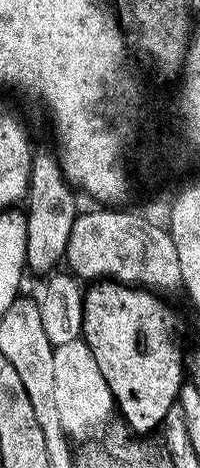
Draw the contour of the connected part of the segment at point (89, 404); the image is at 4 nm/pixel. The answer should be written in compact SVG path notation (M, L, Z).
M82 339L62 343L54 348L54 396L58 406L58 419L73 442L84 443L95 438L95 433L111 419L112 413L114 417L110 387L106 387L106 379L102 377L102 371L99 370L90 347Z

